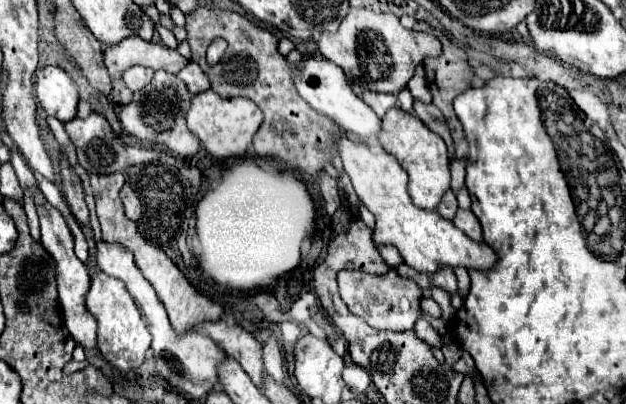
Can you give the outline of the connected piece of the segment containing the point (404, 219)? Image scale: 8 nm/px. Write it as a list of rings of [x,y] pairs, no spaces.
[[[343,137],[339,141],[339,151],[343,159],[343,169],[351,177],[355,193],[375,215],[375,245],[397,247],[405,265],[413,267],[417,273],[429,275],[443,267],[491,271],[497,265],[497,255],[487,243],[473,243],[467,235],[463,235],[463,231],[457,231],[451,221],[441,219],[441,215],[437,215],[435,211],[425,211],[413,205],[407,193],[407,173],[381,145],[353,143]]]

